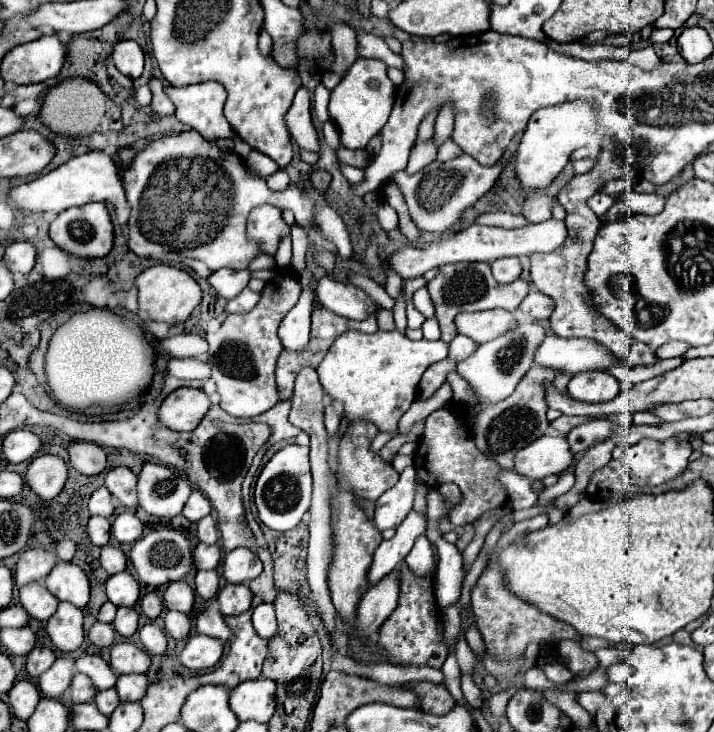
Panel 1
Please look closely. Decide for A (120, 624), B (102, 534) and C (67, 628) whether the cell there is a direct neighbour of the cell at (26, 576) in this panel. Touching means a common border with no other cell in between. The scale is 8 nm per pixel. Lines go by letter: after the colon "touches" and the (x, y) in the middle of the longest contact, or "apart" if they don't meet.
A: apart
B: apart
C: apart

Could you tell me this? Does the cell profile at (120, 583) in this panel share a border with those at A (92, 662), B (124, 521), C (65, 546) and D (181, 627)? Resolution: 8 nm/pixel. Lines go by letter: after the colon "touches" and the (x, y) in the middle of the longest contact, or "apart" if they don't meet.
A: apart
B: apart
C: apart
D: apart

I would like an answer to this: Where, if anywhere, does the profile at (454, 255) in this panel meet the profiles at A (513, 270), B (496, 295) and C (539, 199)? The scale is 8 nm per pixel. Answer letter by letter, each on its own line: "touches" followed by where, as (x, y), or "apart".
A: touches (506, 256)
B: touches (464, 261)
C: touches (541, 221)

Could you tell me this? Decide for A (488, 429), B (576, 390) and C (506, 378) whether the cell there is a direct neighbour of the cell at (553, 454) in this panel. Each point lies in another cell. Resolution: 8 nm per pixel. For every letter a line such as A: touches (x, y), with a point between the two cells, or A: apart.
A: touches (525, 447)
B: apart
C: apart

